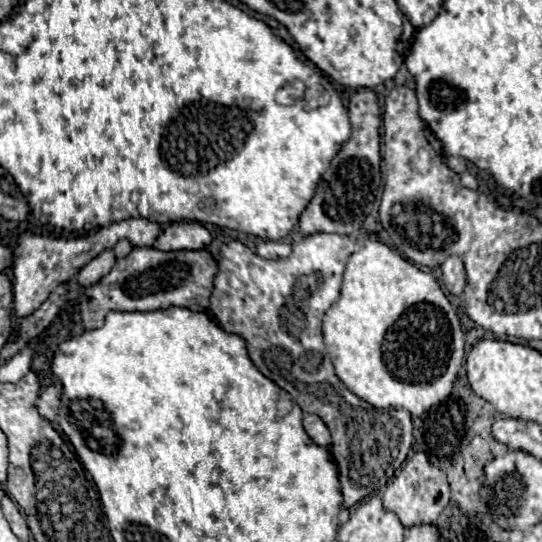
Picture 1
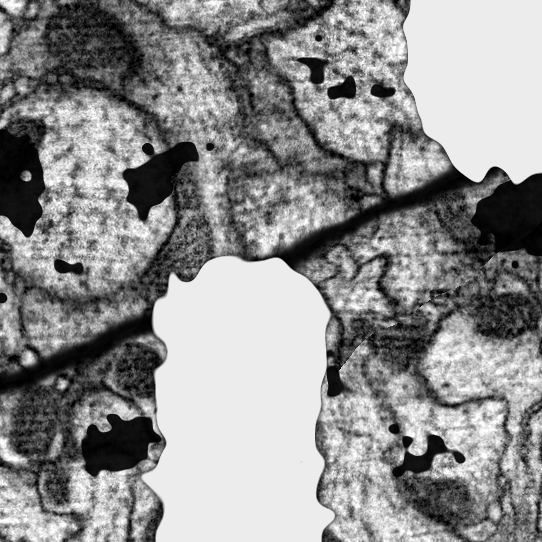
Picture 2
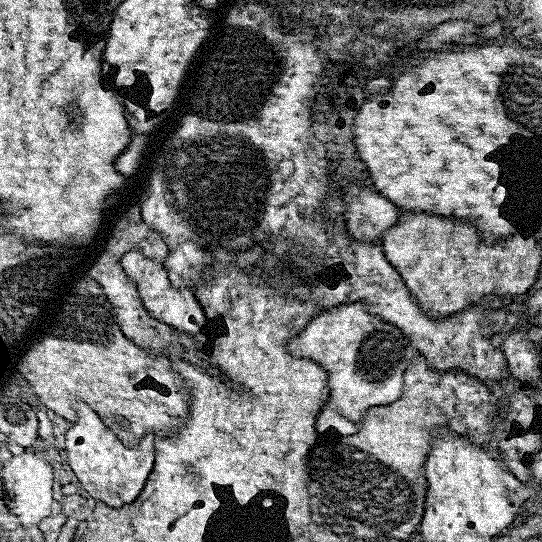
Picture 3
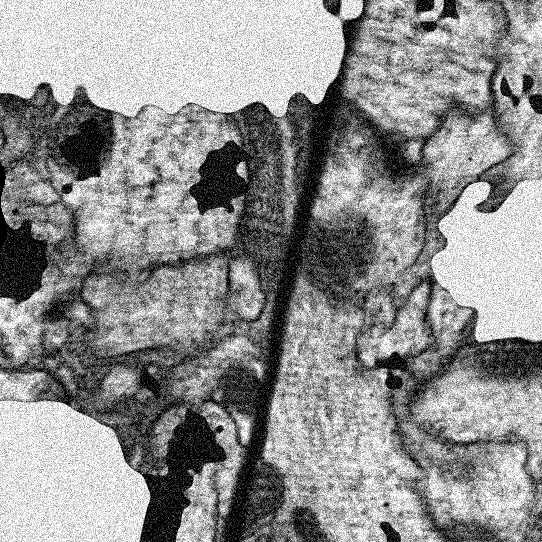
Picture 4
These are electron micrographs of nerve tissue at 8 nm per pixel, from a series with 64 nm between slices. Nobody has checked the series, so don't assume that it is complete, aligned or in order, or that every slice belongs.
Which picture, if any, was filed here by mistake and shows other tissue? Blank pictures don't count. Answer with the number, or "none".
1

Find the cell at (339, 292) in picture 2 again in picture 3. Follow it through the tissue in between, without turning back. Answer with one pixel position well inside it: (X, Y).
(179, 310)

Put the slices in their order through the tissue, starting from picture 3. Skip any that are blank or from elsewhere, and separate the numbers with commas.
3, 4, 2

